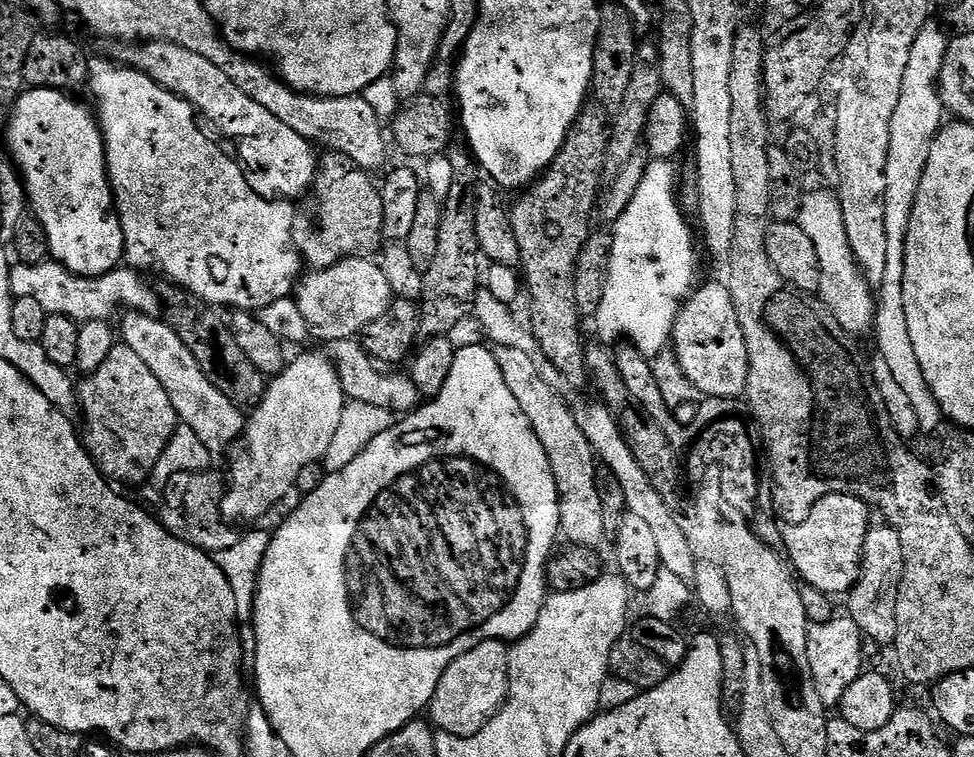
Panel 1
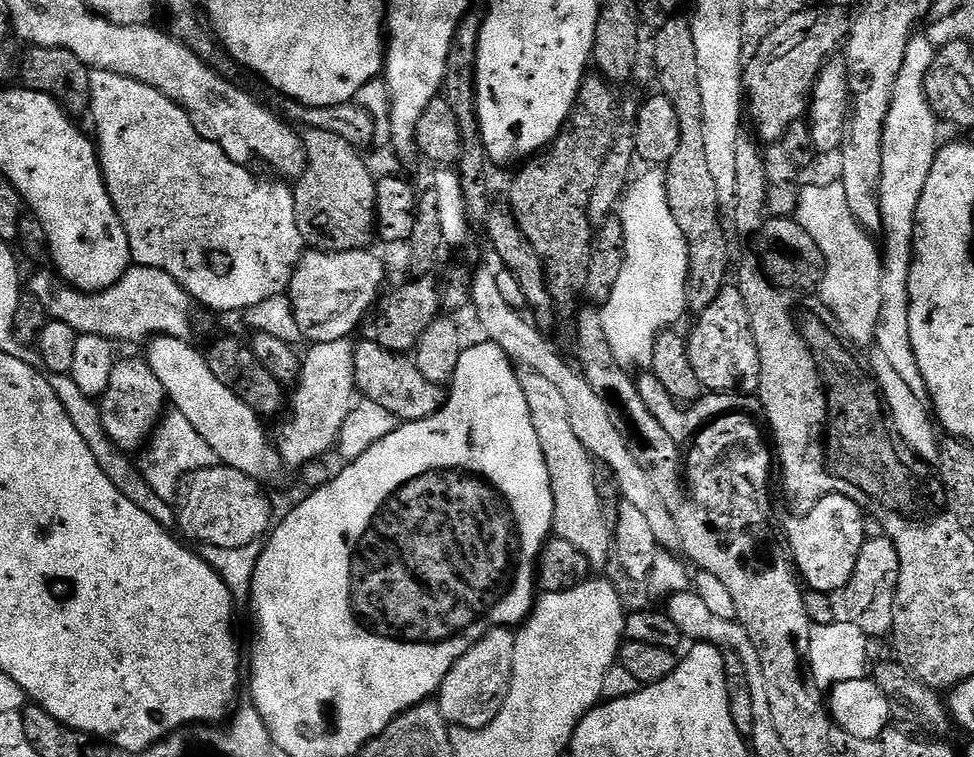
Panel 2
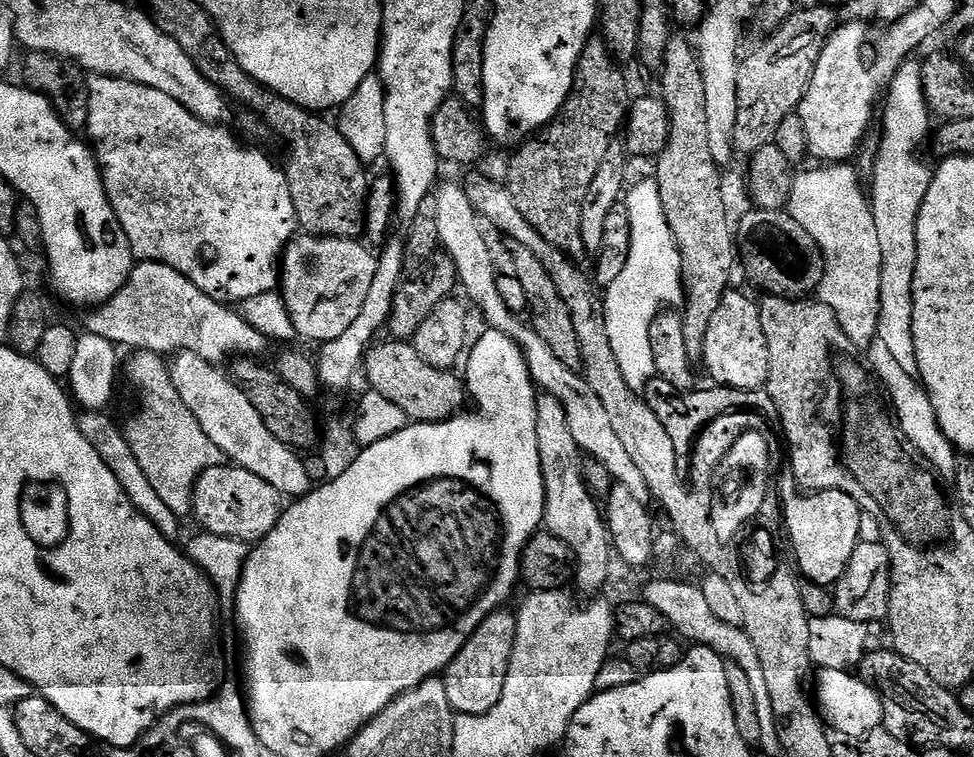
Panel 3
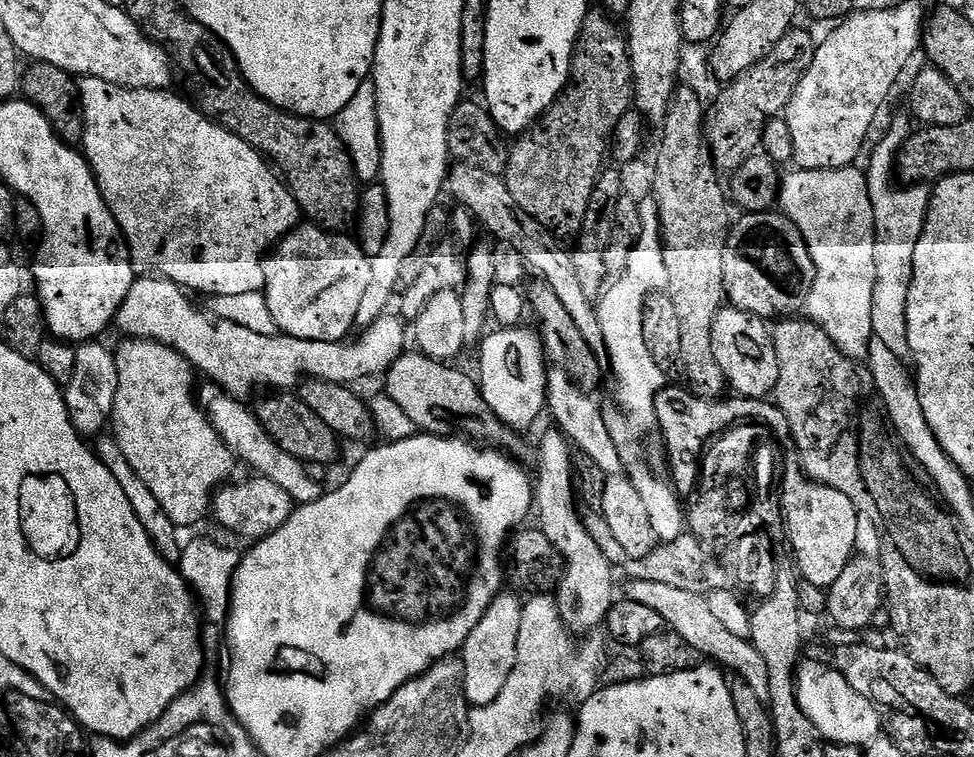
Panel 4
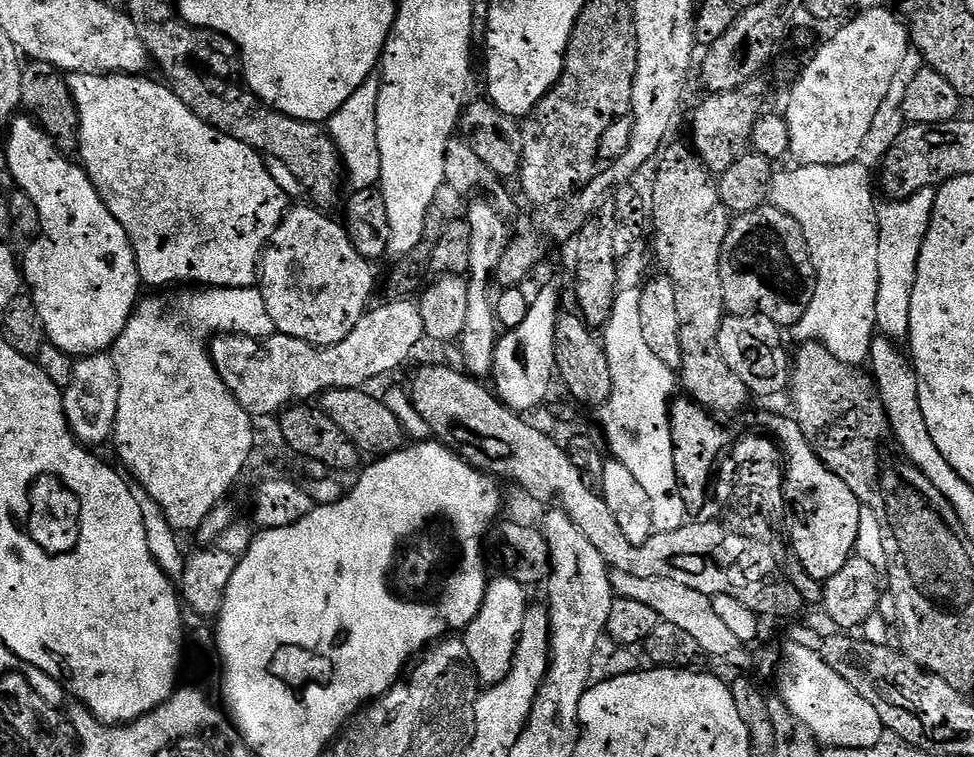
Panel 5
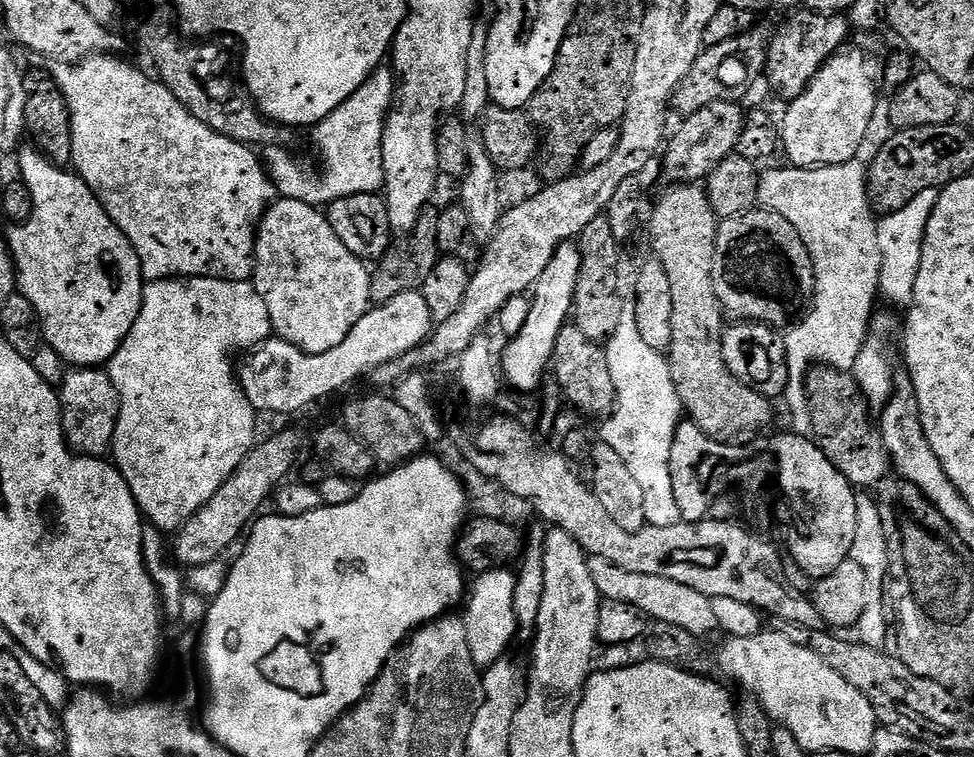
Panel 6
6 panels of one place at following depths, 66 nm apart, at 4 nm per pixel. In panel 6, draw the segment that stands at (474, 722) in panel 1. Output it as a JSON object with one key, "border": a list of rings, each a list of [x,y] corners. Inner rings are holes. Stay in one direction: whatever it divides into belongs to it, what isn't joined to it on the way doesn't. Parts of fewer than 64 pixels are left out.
{"border":[[[496,568],[493,571],[486,571],[475,577],[473,586],[470,586],[470,595],[467,597],[466,605],[468,609],[462,612],[462,619],[466,626],[467,638],[470,642],[470,652],[476,665],[481,670],[487,670],[492,664],[497,664],[505,659],[509,654],[508,647],[512,644],[512,639],[518,633],[517,618],[515,614],[514,596],[517,586],[517,575],[511,569]]]}

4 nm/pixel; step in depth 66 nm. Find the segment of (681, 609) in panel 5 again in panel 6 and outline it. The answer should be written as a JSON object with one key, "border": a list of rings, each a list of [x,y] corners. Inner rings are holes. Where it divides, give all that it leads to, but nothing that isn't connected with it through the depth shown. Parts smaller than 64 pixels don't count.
{"border":[[[596,557],[589,559],[589,566],[595,585],[598,586],[603,599],[632,604],[657,623],[678,625],[680,629],[685,629],[701,638],[707,637],[706,634],[710,634],[714,630],[717,631],[719,627],[714,614],[712,598],[698,590],[693,590],[668,578],[660,578],[658,575],[631,573]]]}

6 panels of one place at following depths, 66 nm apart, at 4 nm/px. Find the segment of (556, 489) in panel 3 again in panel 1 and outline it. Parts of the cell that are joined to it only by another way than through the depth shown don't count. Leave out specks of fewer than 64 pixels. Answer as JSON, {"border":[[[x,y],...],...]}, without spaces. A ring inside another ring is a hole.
{"border":[[[509,348],[495,349],[496,361],[502,370],[502,378],[506,378],[506,386],[514,398],[518,398],[518,406],[522,406],[522,414],[530,422],[538,442],[542,442],[542,450],[546,450],[546,458],[550,462],[550,470],[554,474],[554,482],[558,490],[560,503],[560,531],[568,544],[577,544],[597,549],[606,539],[604,535],[604,519],[602,518],[602,498],[598,498],[596,470],[598,461],[590,442],[586,442],[586,434],[578,430],[578,422],[572,413],[569,401],[557,388],[550,386],[542,374],[538,374],[538,366],[530,354],[522,354],[522,350]]]}

